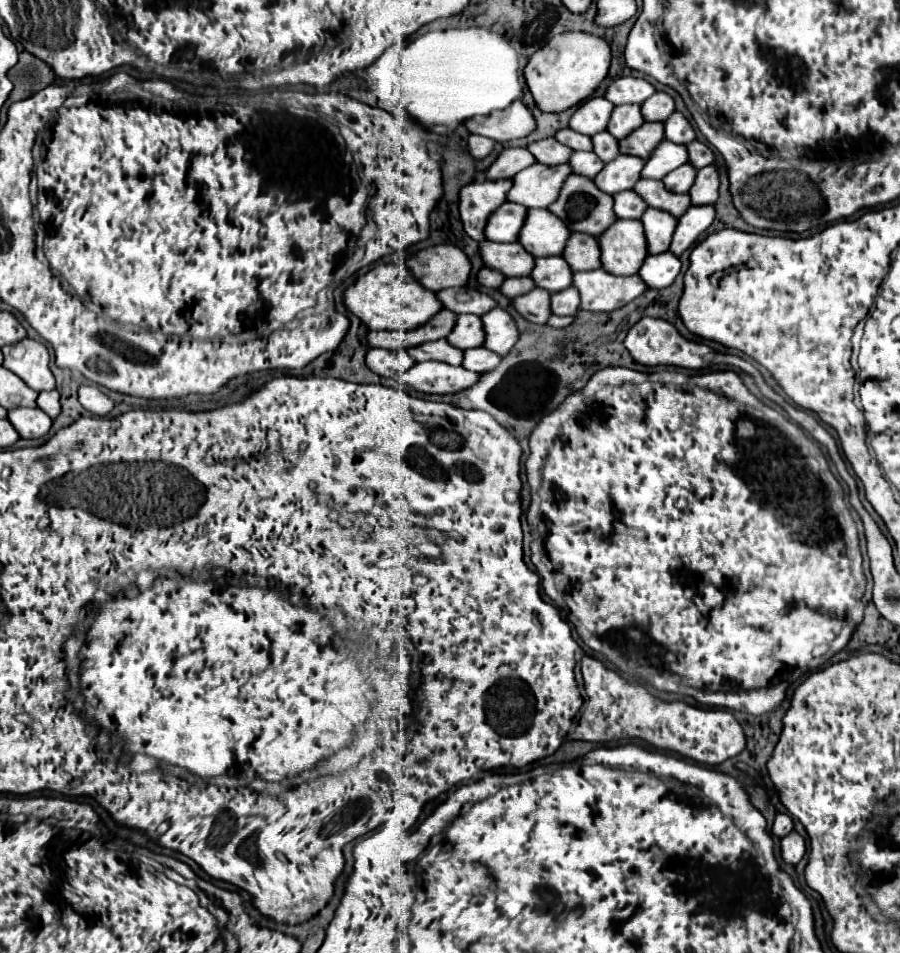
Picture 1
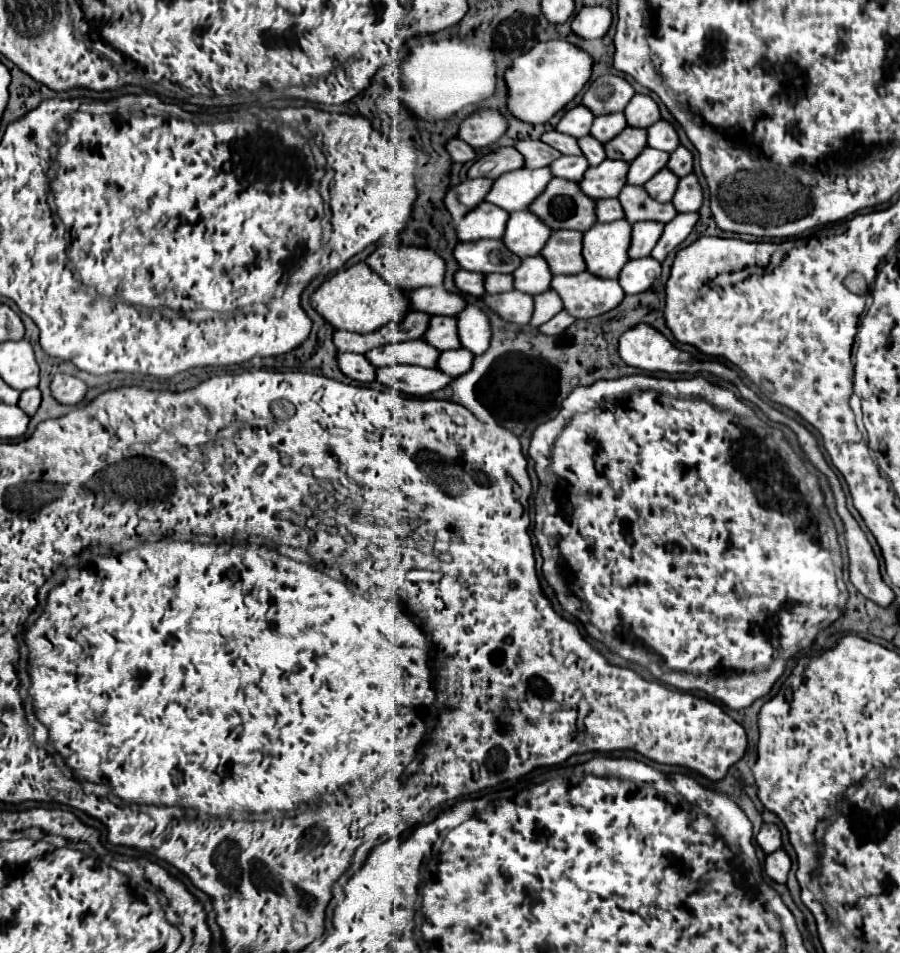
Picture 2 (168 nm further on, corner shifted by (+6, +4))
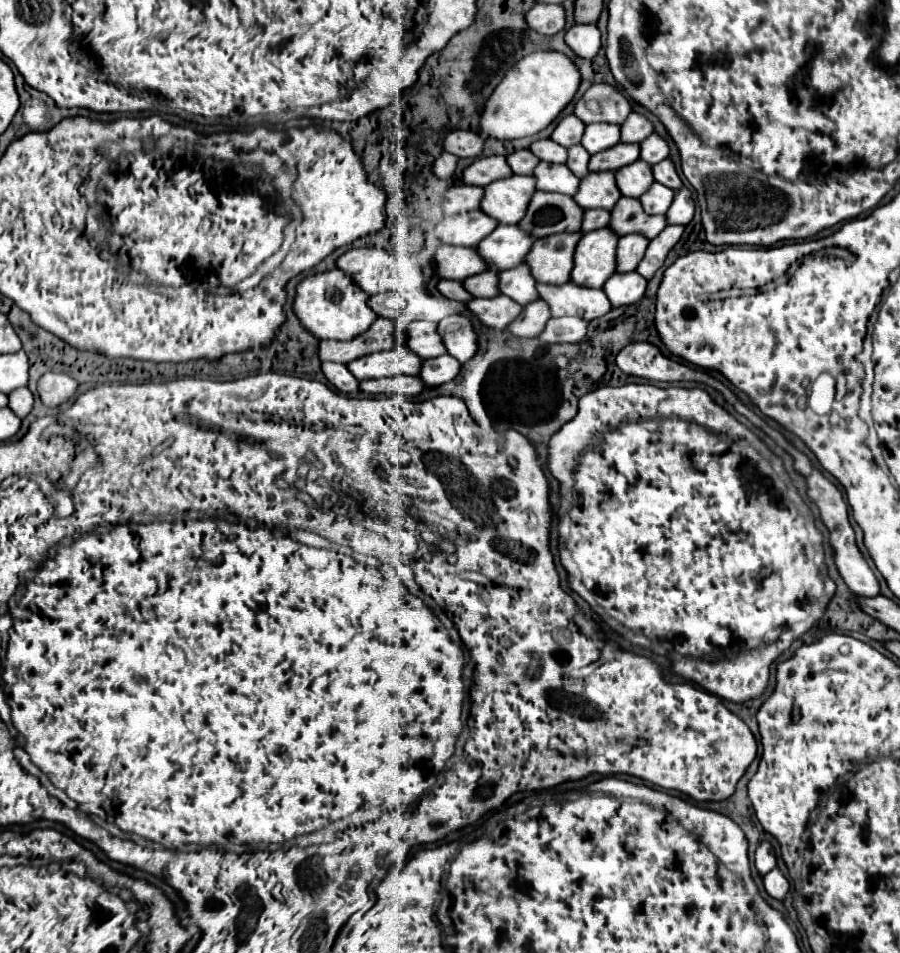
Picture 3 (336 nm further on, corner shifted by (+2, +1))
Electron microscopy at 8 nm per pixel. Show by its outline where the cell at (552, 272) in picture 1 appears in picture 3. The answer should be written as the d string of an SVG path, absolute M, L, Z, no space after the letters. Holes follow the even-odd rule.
M521 263L513 269L501 271L499 273L499 289L503 295L513 297L521 305L527 305L527 303L539 299L537 281L531 275L529 265L525 265L525 263Z

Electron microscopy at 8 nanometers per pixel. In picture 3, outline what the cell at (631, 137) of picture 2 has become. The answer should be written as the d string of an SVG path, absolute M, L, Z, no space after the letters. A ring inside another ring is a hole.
M617 143L613 149L605 149L591 157L591 171L617 171L639 159L639 143Z

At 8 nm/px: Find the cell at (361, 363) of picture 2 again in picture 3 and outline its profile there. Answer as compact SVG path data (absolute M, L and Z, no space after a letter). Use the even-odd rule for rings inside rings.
M325 361L323 373L337 389L341 389L345 393L357 393L359 391L359 379L353 377L353 373L347 369L347 365L335 363L335 361Z

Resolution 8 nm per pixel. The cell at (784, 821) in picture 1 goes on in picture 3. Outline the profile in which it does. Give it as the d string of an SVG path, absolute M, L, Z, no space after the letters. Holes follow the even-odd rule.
M761 841L761 845L759 845L757 851L755 851L755 867L757 867L757 871L759 871L761 875L765 875L765 873L769 873L775 865L777 865L777 855L775 855L771 843L769 843L769 841Z

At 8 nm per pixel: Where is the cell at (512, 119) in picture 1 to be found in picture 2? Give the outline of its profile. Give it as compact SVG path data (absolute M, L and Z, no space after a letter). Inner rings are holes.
M477 110L459 126L457 138L469 142L475 150L487 148L497 142L507 130L507 120L495 110Z

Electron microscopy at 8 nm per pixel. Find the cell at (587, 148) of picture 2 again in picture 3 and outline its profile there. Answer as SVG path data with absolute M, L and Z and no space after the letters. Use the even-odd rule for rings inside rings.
M573 145L569 147L569 169L573 169L573 173L583 179L587 173L589 173L589 159L591 159L591 153L583 147L583 145Z

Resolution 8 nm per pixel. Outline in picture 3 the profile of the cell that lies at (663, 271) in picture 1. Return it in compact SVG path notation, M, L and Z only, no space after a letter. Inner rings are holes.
M637 271L615 273L603 285L613 307L637 303L645 295L645 287L647 287L647 279L643 275L639 275Z

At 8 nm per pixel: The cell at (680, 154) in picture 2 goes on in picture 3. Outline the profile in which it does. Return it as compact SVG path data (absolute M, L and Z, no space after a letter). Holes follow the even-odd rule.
M665 159L665 161L657 163L657 165L653 165L653 175L655 175L655 181L667 185L669 189L677 191L677 189L683 187L683 181L681 181L681 177L679 177L679 173L675 169L673 159Z

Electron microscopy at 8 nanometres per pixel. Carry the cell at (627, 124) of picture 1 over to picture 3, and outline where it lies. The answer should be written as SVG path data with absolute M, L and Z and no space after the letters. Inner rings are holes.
M591 123L585 127L585 135L581 145L593 155L605 151L621 141L621 127L619 125L597 125Z

